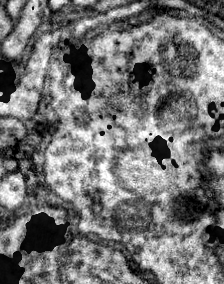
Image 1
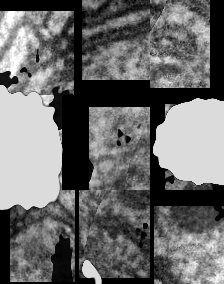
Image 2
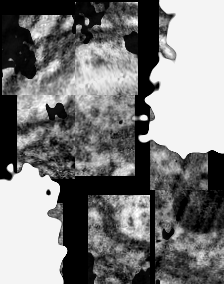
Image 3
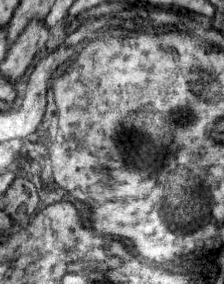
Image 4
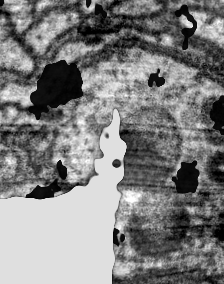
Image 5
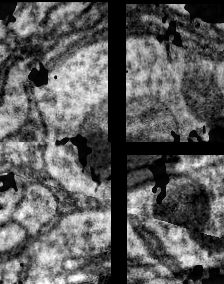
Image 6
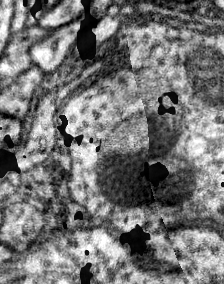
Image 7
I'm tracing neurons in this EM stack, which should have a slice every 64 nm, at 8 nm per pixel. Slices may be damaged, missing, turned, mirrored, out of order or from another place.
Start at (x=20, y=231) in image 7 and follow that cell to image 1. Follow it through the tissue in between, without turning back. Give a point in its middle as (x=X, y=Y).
(x=12, y=191)

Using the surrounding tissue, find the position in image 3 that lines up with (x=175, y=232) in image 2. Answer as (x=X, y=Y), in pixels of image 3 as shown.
(x=182, y=228)

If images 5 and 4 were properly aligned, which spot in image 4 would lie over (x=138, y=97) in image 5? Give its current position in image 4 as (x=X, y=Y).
(x=117, y=93)

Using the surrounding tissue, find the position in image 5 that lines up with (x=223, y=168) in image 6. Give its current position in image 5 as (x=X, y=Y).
(x=212, y=201)

